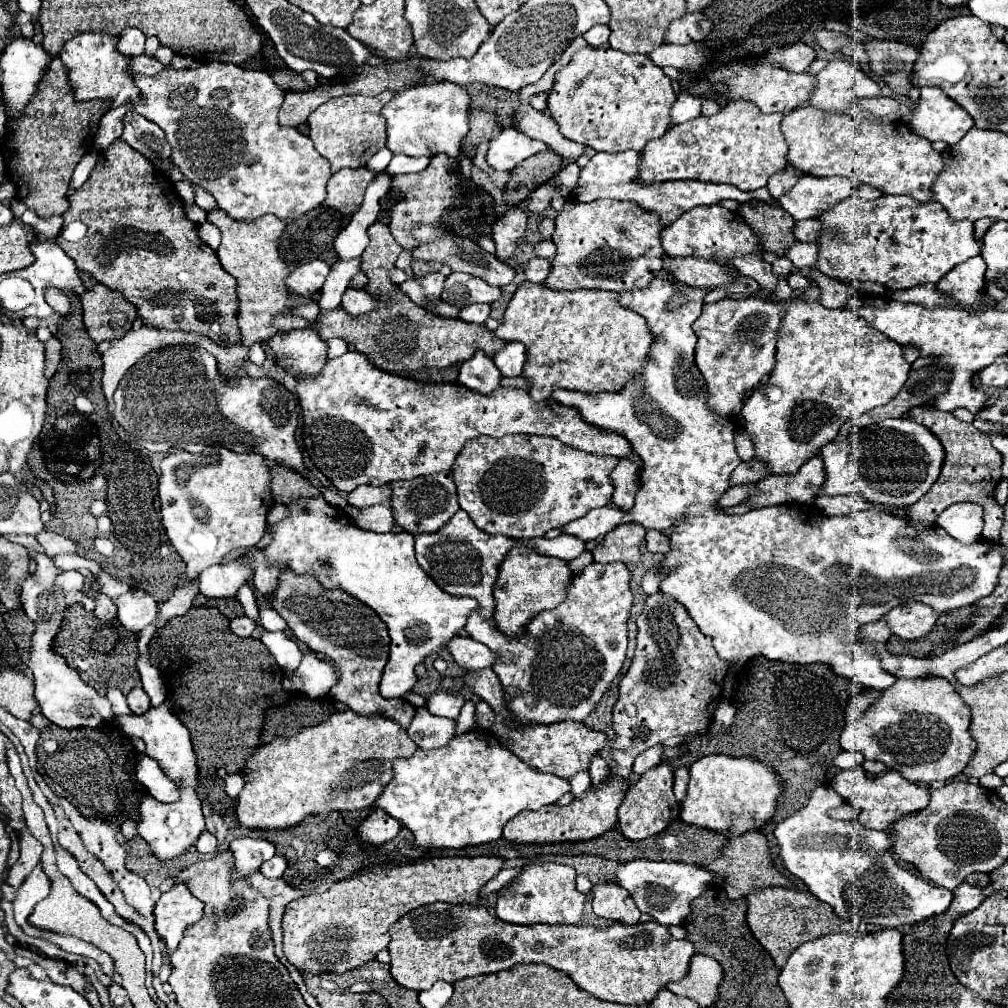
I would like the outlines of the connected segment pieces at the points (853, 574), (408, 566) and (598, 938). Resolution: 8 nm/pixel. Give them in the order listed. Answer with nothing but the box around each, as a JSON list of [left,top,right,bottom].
[[551,278,1003,690],[265,498,479,698],[389,902,696,1004]]

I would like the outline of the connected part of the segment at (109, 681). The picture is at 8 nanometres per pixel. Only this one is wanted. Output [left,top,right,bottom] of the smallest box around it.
[53,604,141,696]

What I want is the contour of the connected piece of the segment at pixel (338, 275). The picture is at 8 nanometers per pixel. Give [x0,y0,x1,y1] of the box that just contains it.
[318,258,359,314]

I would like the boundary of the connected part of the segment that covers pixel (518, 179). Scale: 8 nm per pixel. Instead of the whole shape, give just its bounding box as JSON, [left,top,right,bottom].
[503,150,563,206]

